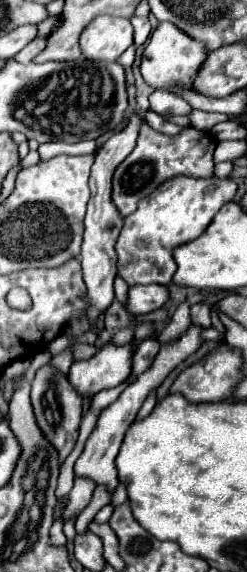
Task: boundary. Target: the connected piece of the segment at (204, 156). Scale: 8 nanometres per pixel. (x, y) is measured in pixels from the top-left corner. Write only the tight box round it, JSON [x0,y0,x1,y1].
[112,123,216,217]

